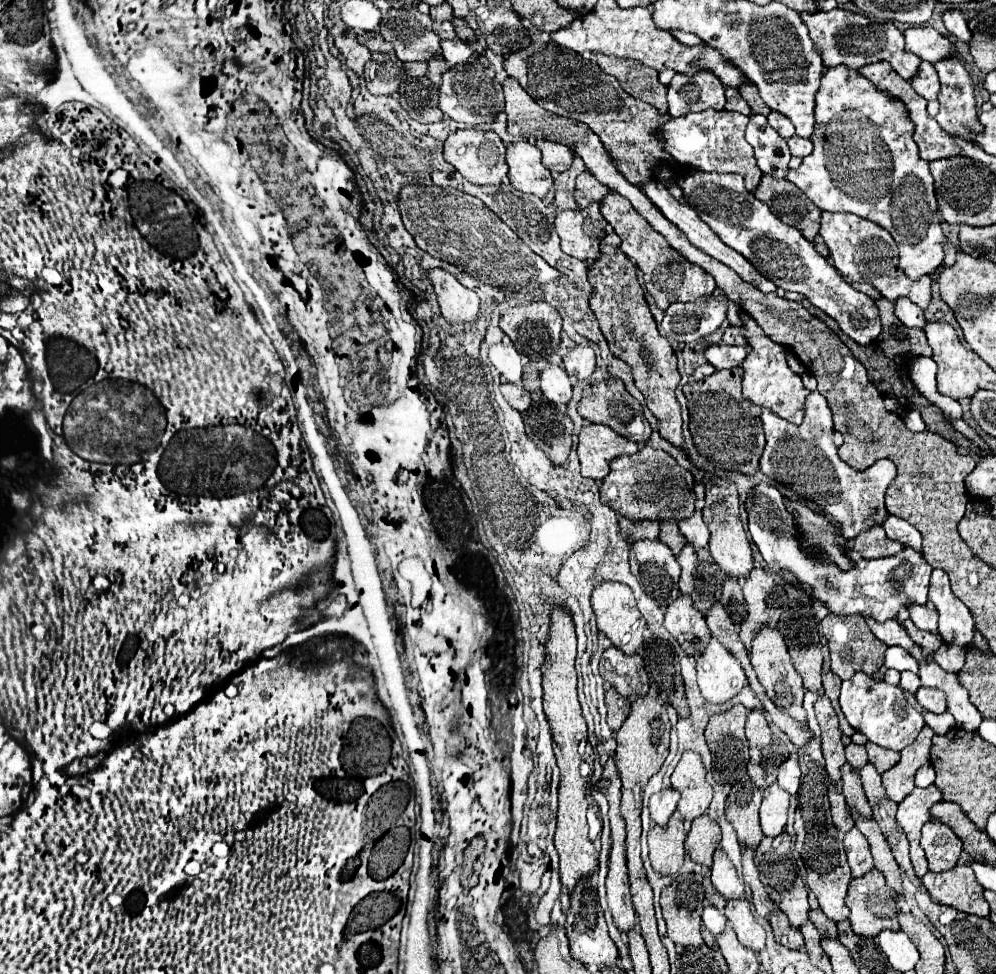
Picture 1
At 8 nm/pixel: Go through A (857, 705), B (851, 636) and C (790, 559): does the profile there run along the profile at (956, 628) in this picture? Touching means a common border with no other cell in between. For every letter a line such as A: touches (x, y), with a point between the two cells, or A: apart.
A: apart
B: apart
C: touches (928, 586)

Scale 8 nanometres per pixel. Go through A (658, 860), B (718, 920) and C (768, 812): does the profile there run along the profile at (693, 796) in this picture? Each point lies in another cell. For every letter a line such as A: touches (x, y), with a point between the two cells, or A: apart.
A: touches (680, 816)
B: apart
C: apart

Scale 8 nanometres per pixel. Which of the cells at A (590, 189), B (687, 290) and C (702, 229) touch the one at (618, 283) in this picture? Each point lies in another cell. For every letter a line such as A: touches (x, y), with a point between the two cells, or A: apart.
A: apart
B: touches (625, 253)
C: apart

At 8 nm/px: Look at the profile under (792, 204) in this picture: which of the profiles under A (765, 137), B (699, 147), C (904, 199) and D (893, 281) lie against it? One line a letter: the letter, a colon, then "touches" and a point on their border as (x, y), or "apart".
A: touches (774, 176)
B: touches (758, 184)
C: touches (804, 193)
D: touches (819, 224)

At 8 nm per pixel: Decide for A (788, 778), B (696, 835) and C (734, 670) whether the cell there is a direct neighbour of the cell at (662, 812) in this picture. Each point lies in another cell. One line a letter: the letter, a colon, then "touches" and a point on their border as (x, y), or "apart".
A: apart
B: apart
C: apart

